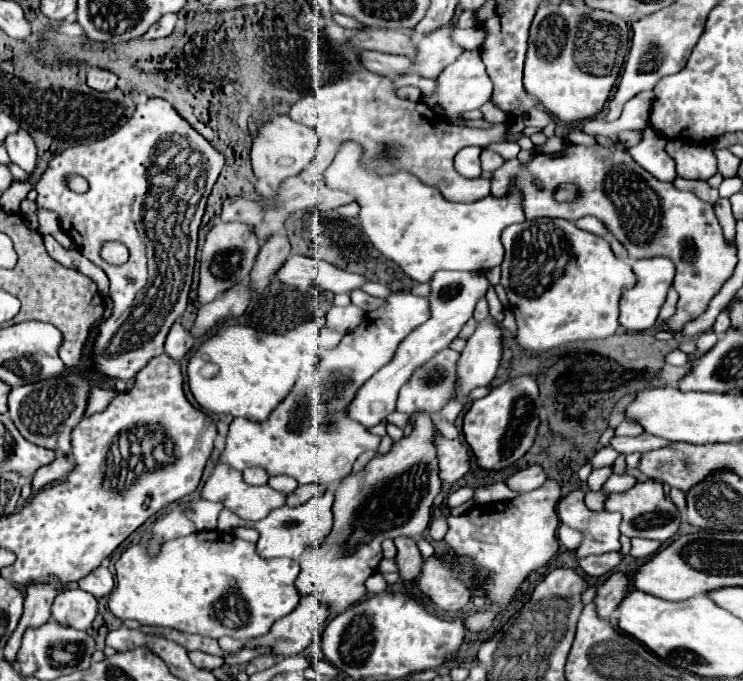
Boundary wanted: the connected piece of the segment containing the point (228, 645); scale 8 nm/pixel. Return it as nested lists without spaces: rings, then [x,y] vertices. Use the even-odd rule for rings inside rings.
[[[225,636],[225,638],[219,638],[219,646],[221,646],[227,654],[235,654],[235,652],[239,652],[239,650],[243,648],[243,642]]]

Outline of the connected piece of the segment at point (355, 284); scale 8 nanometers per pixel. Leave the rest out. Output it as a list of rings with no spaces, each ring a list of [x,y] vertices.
[[[291,256],[283,262],[283,266],[277,270],[277,278],[283,284],[295,286],[301,292],[305,292],[307,286],[317,286],[321,290],[329,290],[333,294],[351,292],[355,288],[361,288],[367,278],[361,274],[351,274],[341,268],[335,268],[329,262],[311,258],[311,256]]]

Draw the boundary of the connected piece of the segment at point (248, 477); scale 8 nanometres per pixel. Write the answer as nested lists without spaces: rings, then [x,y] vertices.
[[[257,467],[247,468],[243,471],[243,479],[248,484],[259,486],[268,482],[269,476],[265,470]]]

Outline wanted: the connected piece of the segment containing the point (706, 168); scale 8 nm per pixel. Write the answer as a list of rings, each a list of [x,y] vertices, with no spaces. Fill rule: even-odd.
[[[713,144],[701,146],[671,146],[671,158],[677,162],[677,172],[687,180],[707,180],[717,172]]]

